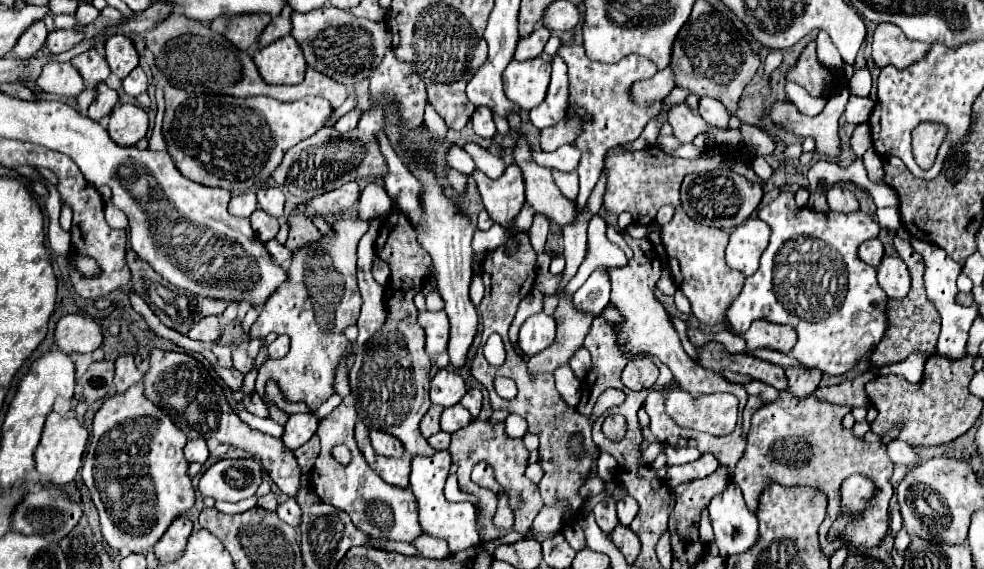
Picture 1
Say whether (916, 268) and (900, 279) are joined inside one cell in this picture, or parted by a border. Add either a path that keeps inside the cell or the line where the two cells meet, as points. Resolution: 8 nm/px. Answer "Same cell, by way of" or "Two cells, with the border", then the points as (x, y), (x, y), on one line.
Two cells, with the border (889, 299), (901, 300), (909, 294), (911, 288), (911, 276), (908, 267), (905, 265), (905, 262), (897, 254), (895, 254)

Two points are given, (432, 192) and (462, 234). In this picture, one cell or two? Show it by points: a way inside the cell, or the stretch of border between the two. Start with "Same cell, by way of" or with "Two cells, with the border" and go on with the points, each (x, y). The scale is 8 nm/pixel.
Same cell, by way of (443, 217)

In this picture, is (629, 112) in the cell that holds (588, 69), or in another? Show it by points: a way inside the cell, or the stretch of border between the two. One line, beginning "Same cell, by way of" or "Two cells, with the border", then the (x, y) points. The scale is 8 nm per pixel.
Same cell, by way of (607, 90)

